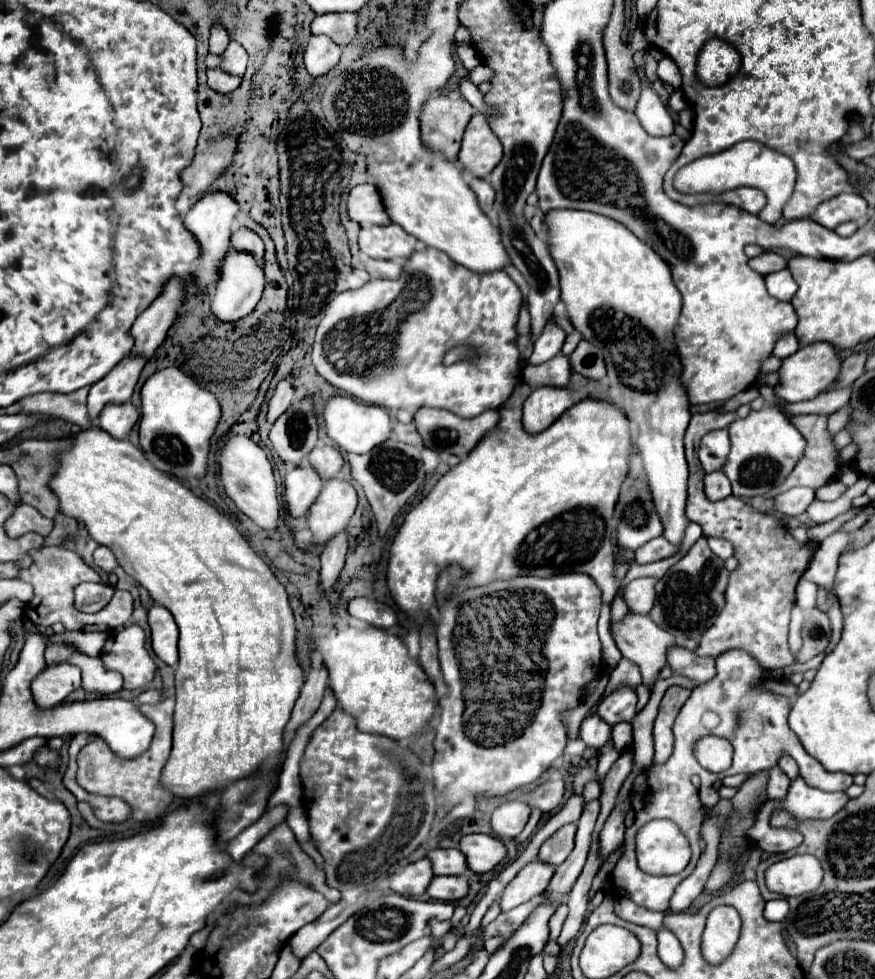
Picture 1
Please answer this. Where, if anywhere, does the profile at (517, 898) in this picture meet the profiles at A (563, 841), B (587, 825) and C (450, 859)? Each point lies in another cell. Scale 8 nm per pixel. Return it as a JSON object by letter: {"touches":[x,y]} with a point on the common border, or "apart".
{"A":{"touches":[546,862]},"B":{"touches":[551,879]},"C":"apart"}

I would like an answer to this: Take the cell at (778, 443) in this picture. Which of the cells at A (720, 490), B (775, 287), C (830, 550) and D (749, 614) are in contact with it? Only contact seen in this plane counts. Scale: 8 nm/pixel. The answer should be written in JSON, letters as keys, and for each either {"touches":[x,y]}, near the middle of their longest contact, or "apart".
{"A":{"touches":[728,479]},"B":"apart","C":"apart","D":{"touches":[738,497]}}

